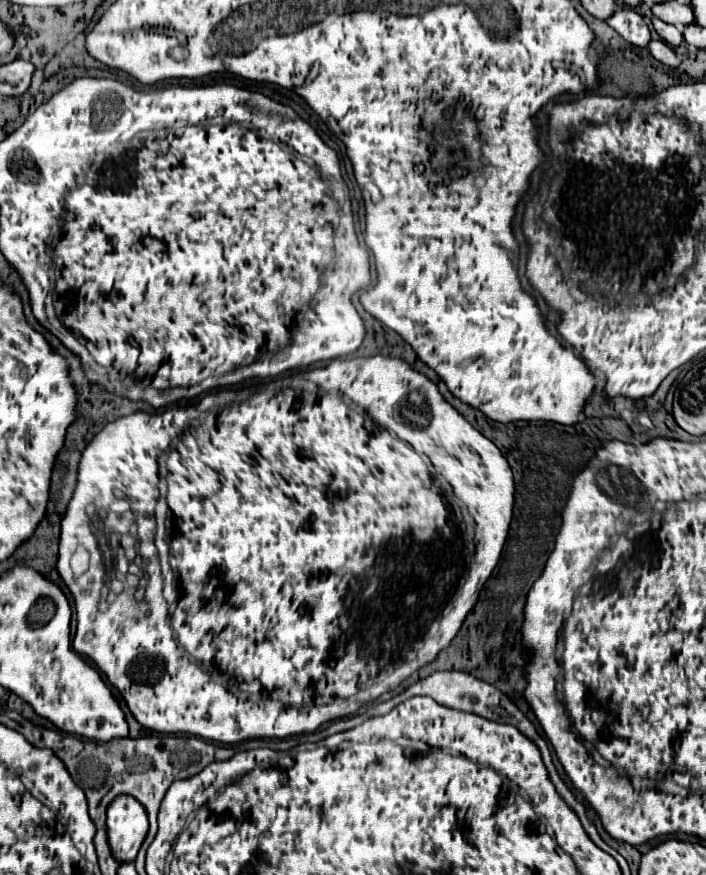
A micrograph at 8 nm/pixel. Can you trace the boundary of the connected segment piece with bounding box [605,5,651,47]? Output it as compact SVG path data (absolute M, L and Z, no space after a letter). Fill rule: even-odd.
M619 5L615 9L615 13L605 19L605 23L609 27L613 27L625 41L629 41L629 43L633 43L637 47L647 47L647 43L651 41L649 27L641 19L641 15L627 9L627 7Z

